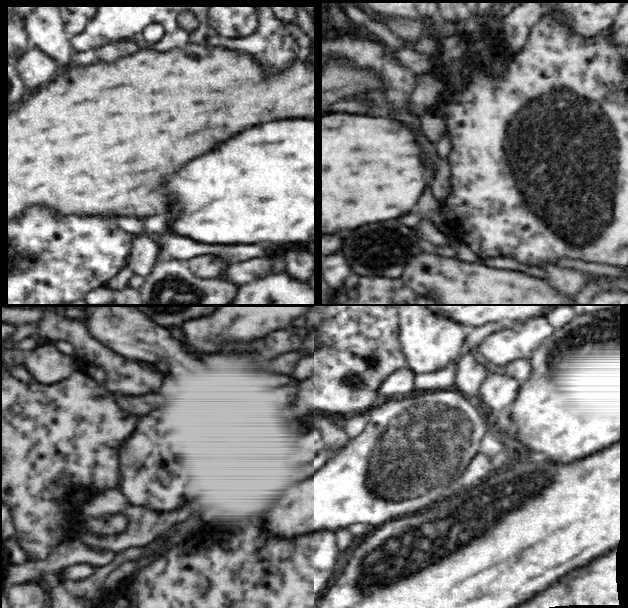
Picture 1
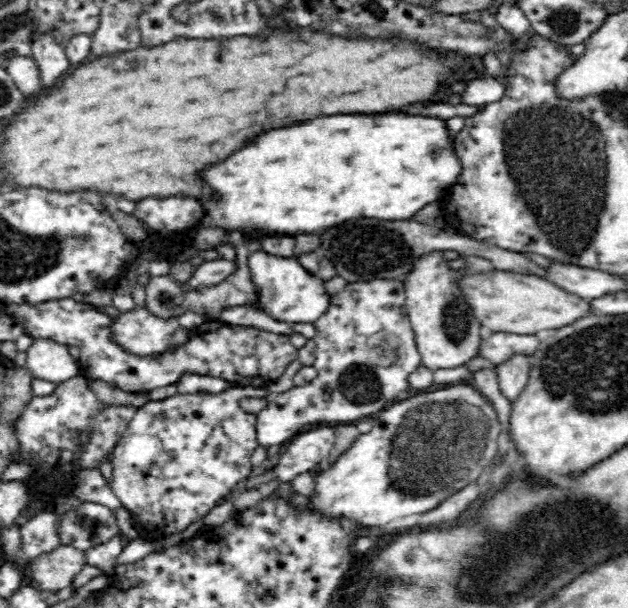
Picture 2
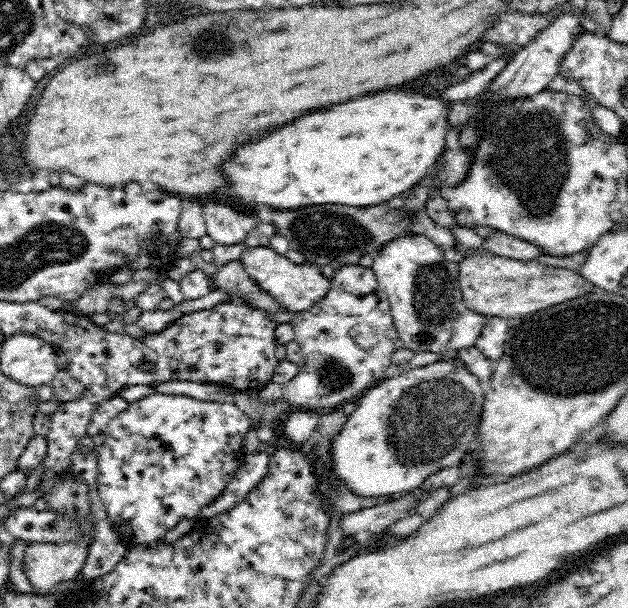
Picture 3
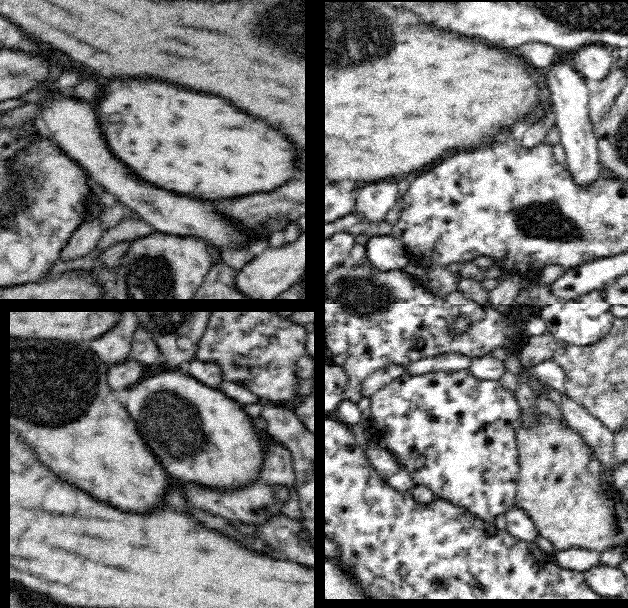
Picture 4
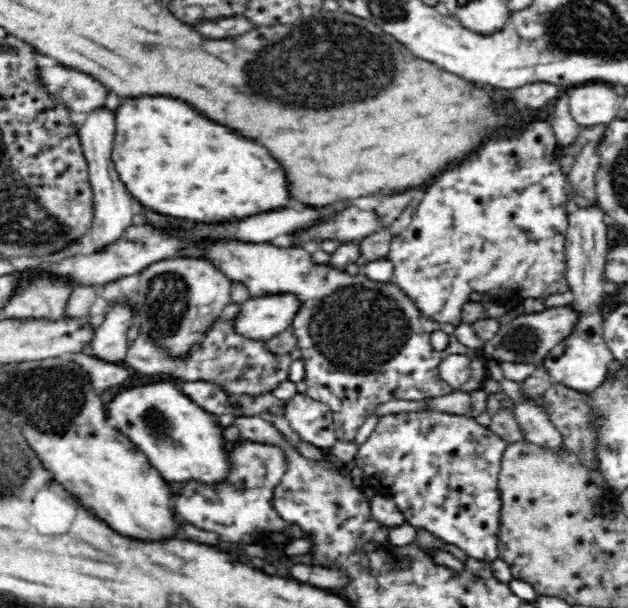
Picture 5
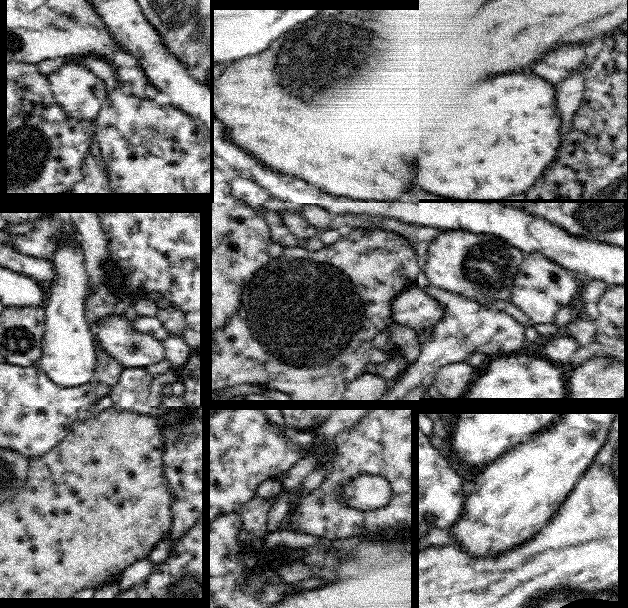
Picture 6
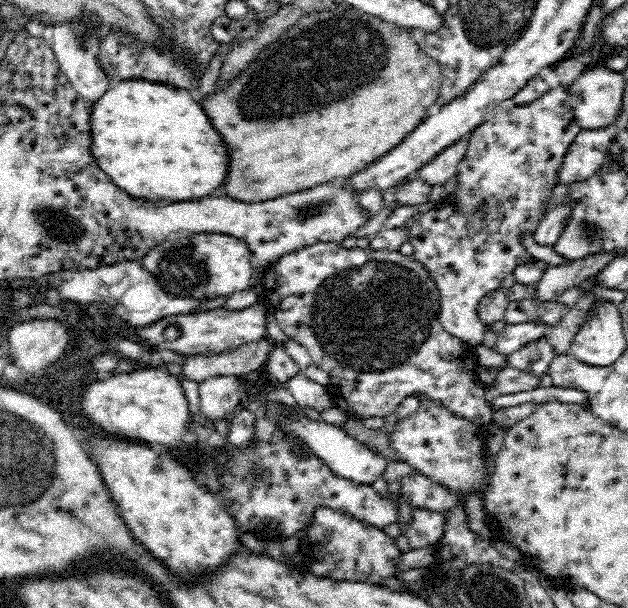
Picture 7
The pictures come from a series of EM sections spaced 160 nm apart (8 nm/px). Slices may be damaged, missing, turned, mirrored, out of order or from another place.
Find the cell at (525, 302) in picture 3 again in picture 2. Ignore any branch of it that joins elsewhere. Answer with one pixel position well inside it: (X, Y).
(509, 303)

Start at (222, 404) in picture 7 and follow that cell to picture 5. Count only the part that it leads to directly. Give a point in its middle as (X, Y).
(211, 396)

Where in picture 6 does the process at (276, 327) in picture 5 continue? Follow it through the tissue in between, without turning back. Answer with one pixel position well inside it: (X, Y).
(417, 309)

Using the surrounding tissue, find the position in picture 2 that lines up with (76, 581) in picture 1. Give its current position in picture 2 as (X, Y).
(75, 578)

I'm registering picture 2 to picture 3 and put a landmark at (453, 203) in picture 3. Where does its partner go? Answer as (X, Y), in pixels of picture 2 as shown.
(485, 226)

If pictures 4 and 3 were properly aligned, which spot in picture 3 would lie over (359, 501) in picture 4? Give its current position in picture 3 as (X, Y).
(265, 524)

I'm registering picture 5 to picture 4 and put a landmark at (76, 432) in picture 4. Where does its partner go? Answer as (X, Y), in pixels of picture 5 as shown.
(69, 439)

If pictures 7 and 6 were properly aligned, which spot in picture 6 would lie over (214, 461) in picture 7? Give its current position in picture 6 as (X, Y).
(456, 470)

